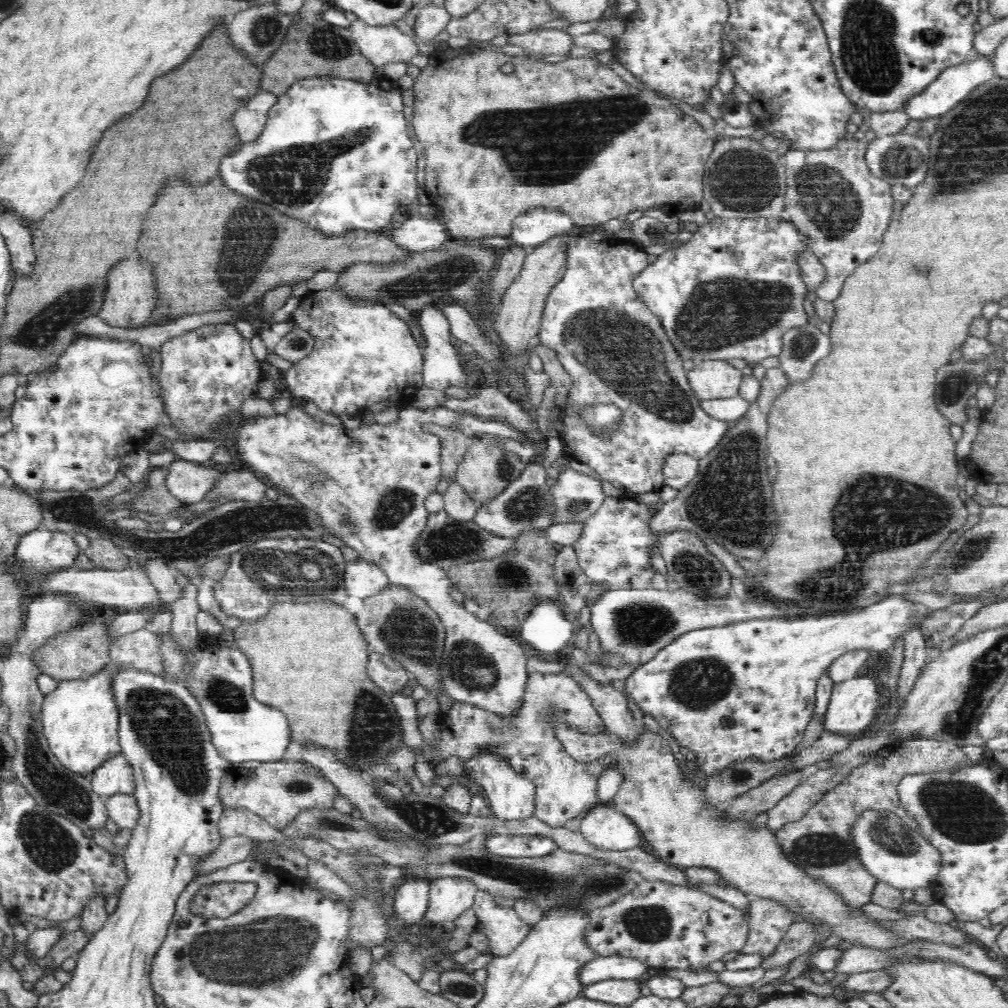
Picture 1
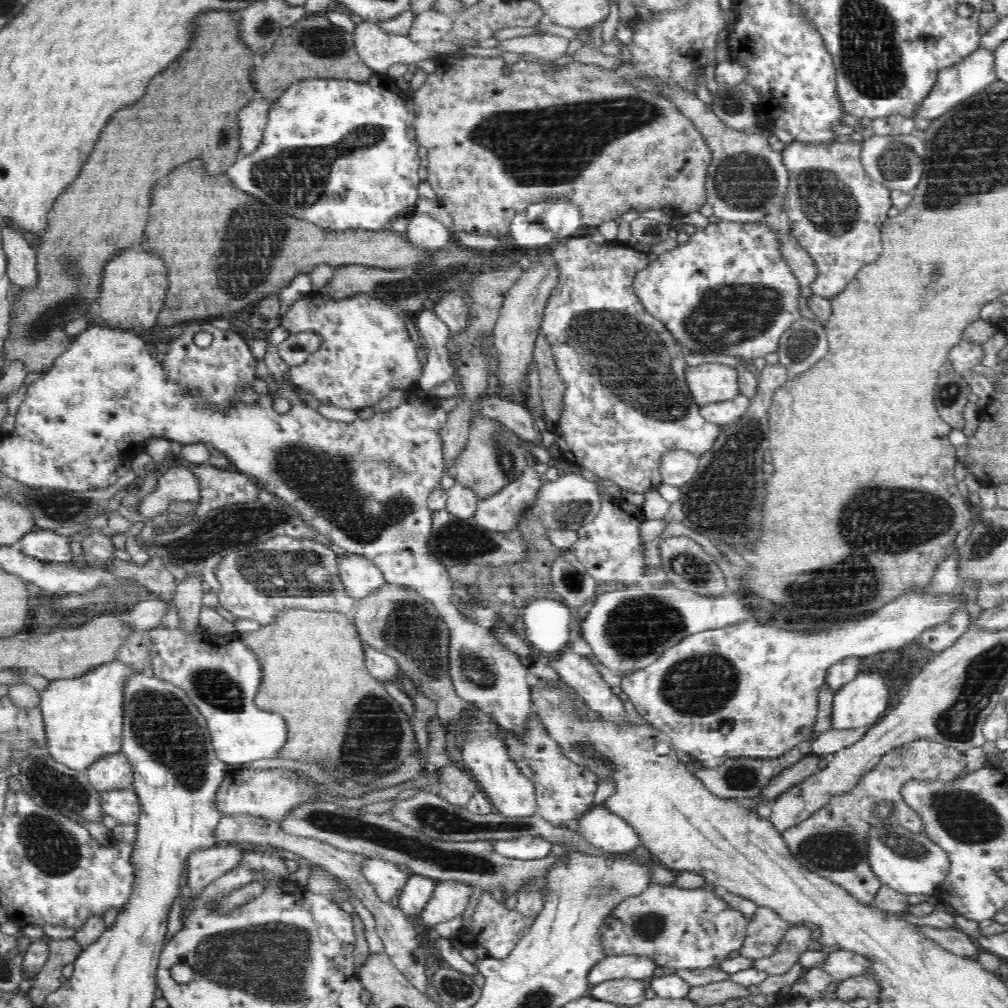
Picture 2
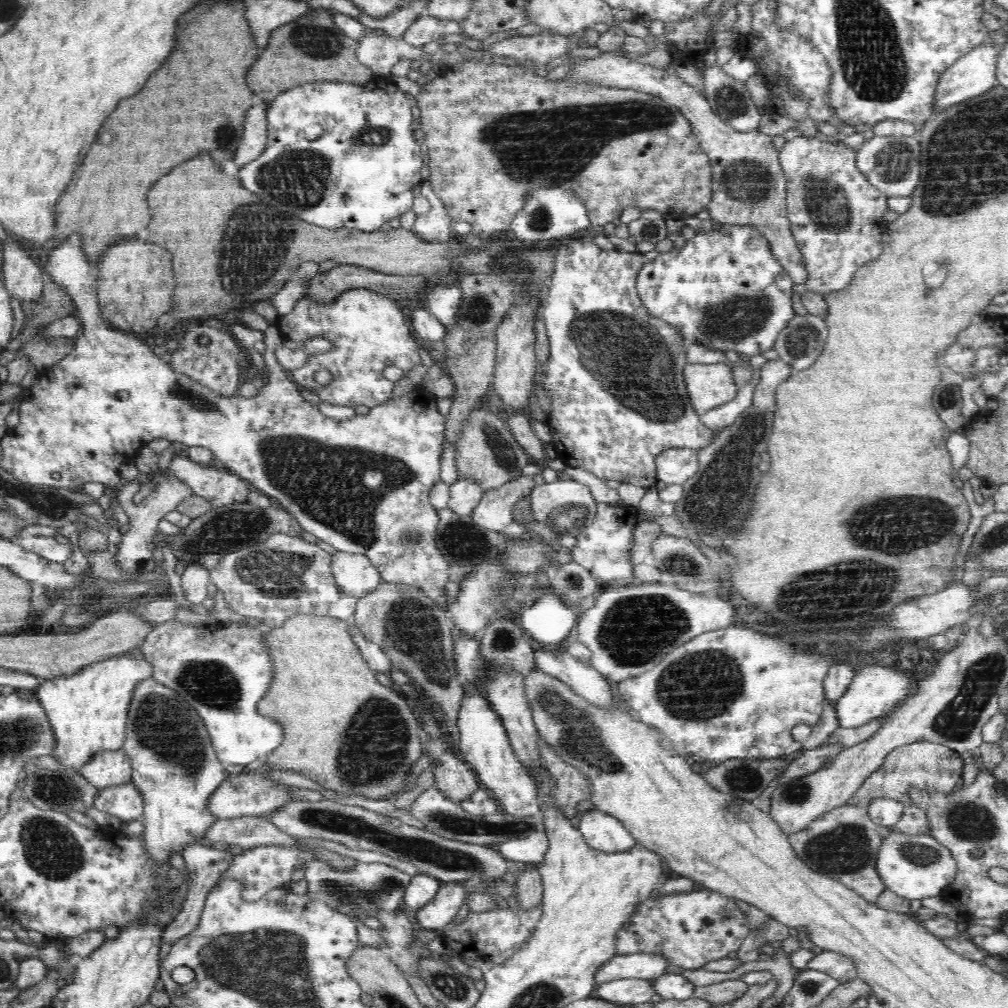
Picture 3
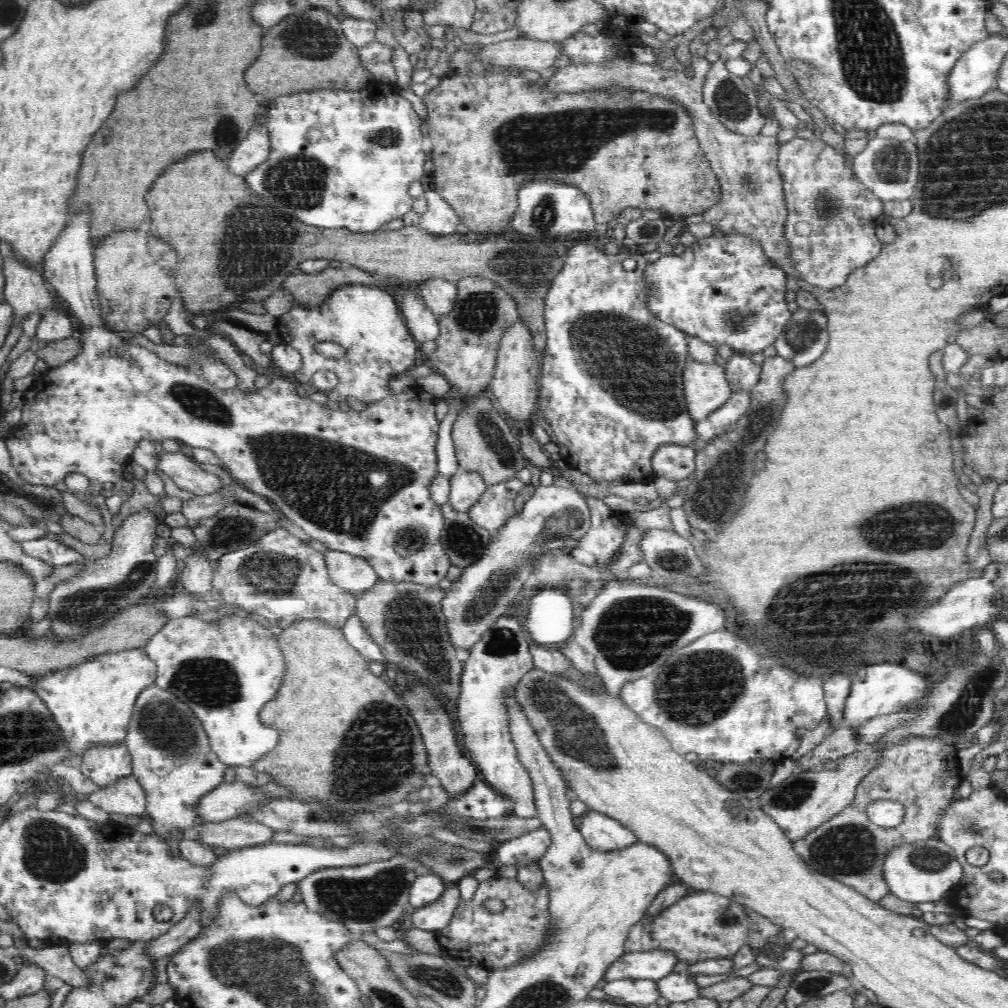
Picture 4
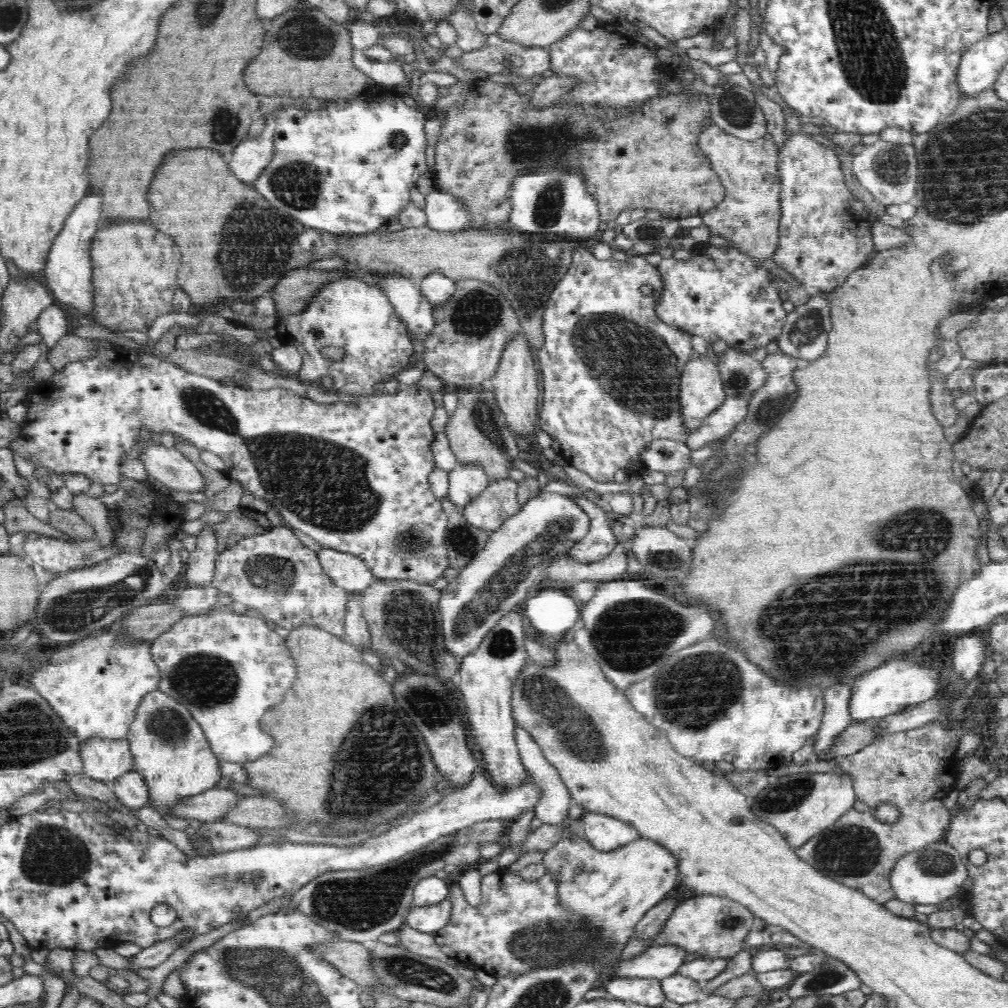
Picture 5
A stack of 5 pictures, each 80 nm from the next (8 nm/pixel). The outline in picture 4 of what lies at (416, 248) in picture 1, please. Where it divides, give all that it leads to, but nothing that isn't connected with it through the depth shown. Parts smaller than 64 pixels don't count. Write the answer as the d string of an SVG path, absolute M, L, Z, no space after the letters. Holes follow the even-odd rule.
M432 188L425 192L425 198L428 208L421 214L418 227L438 236L456 233L461 220L454 208Z

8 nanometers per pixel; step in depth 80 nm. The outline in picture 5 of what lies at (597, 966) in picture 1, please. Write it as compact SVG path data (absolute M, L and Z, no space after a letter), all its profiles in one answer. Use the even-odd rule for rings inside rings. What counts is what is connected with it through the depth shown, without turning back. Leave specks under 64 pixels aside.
M672 944L649 946L646 952L632 960L619 959L613 969L613 978L655 978L659 981L676 974L684 964L688 951Z

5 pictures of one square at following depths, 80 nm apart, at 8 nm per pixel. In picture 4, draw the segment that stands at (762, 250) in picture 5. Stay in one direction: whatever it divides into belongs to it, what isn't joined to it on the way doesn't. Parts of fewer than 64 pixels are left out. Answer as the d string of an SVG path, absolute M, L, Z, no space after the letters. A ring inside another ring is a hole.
M616 58L612 62L602 62L602 64L570 64L557 71L545 83L546 89L552 95L560 95L563 93L582 93L586 91L594 91L600 88L610 88L612 85L624 85L633 91L642 91L648 94L658 95L666 98L686 109L692 117L694 123L694 132L698 139L699 145L706 160L710 163L711 169L718 177L720 186L720 200L713 207L708 208L702 214L704 222L712 224L723 233L736 232L749 236L753 242L757 242L765 255L774 259L781 264L783 270L790 278L799 277L796 270L789 264L790 245L784 236L785 222L788 214L785 203L785 194L783 191L783 180L778 168L778 155L780 154L780 144L775 136L764 136L756 134L756 136L742 136L736 132L732 132L716 118L709 109L709 106L703 100L703 86L706 74L711 67L711 63L706 58L691 58L691 68L694 76L688 77L685 73L676 70L662 69L656 64L647 64L634 62L629 58Z

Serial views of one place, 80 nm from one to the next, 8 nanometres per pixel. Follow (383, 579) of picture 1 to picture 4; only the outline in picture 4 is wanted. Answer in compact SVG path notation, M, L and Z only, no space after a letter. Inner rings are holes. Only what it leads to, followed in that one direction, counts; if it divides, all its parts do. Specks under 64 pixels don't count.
M328 549L324 554L330 580L348 593L361 593L379 582L372 565L359 556Z

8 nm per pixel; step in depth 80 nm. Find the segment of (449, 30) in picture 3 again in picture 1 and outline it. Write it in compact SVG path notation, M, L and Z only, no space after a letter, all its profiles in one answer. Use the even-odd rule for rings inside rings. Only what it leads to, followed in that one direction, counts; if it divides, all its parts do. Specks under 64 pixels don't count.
M434 1L420 10L414 22L413 30L419 41L432 41L445 37L446 26L452 20L444 4Z

